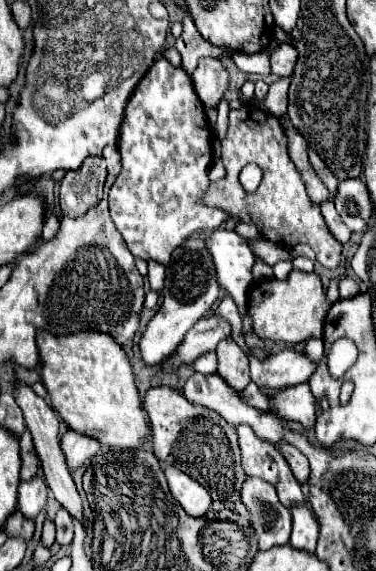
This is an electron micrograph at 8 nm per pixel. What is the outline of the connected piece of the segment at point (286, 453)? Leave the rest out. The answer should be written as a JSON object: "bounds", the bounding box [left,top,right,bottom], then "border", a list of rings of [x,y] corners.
{"bounds":[277,441,309,483],"border":[[[281,441],[281,445],[279,445],[277,449],[279,449],[279,453],[287,459],[287,463],[289,463],[289,467],[291,467],[295,479],[297,479],[299,483],[303,483],[303,481],[309,477],[309,463],[307,463],[307,457],[305,457],[297,447],[289,445],[287,441]]]}

